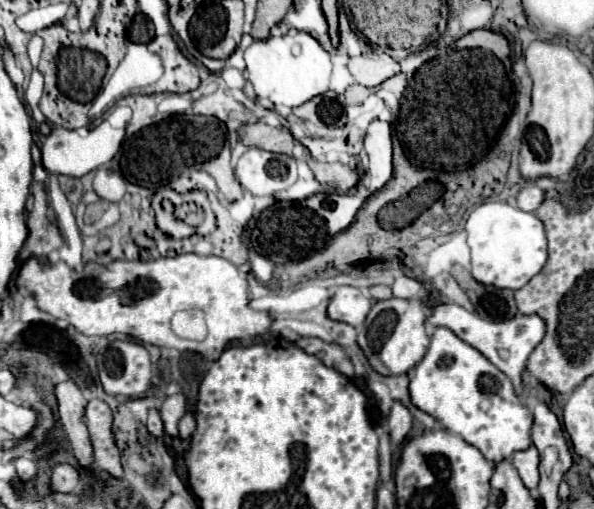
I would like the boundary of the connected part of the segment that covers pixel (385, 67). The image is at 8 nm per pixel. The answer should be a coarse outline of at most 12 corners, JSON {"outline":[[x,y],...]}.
{"outline":[[369,49],[349,59],[365,87],[377,87],[401,71],[389,51]]}

